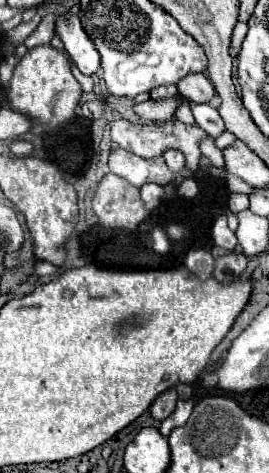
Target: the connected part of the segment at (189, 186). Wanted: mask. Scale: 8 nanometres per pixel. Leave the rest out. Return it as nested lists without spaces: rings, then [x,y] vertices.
[[[186,177],[180,185],[178,185],[178,195],[184,199],[194,199],[198,195],[198,183],[194,177]]]

